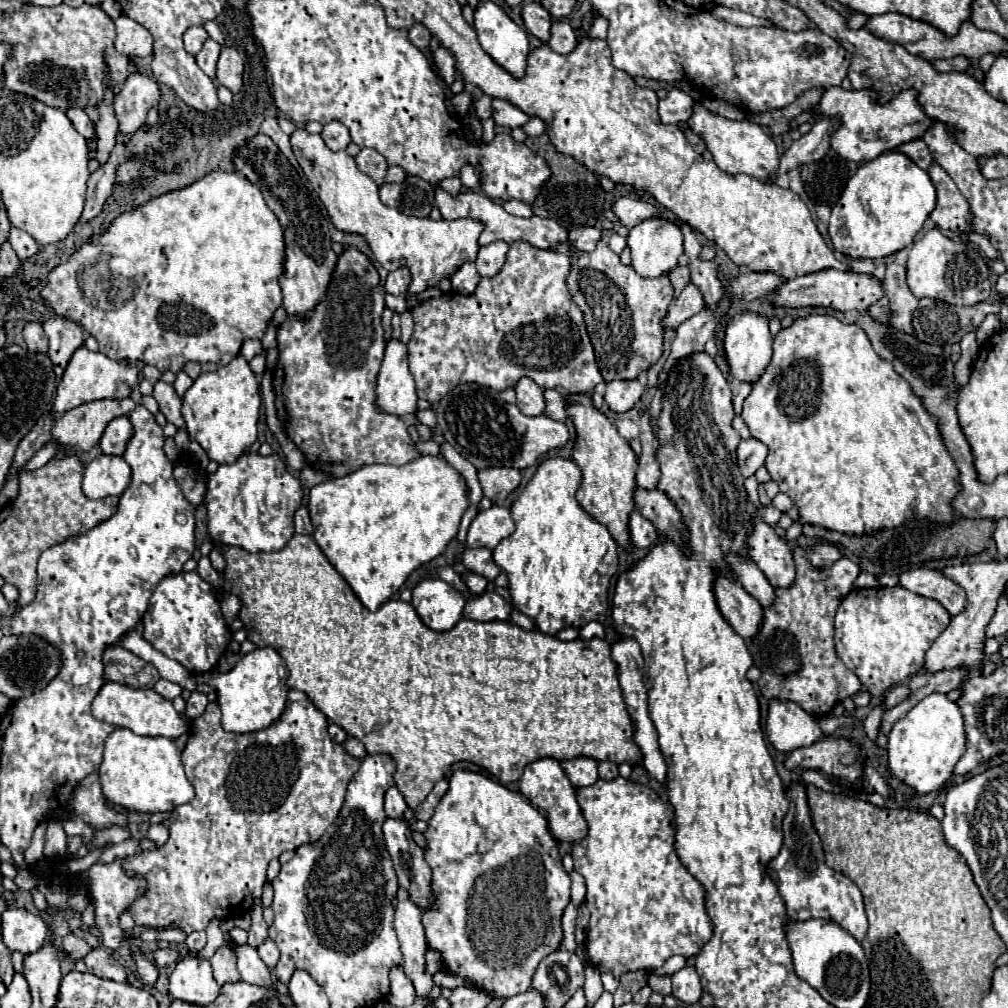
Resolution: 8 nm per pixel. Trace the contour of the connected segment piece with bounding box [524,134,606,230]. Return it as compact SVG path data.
M542 134L538 138L526 138L524 144L530 150L534 150L538 156L542 156L548 162L550 172L552 172L550 178L540 188L538 196L532 200L532 204L530 204L532 212L540 218L556 220L566 230L598 226L598 220L602 218L602 212L604 212L604 196L606 196L598 178L592 172L588 172L584 166L576 164L576 160L572 160L570 156L556 152L556 148L552 148L552 144L548 140L548 134Z

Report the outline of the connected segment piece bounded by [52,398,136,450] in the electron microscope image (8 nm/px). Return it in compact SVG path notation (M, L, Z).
M132 398L120 400L92 400L68 410L54 422L52 440L62 448L90 450L98 444L104 428L118 416L128 416L136 408Z

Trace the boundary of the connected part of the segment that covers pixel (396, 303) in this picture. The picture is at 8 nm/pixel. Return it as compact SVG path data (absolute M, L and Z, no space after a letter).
M386 294L386 306L394 312L404 312L406 310L406 296L392 296L392 294Z

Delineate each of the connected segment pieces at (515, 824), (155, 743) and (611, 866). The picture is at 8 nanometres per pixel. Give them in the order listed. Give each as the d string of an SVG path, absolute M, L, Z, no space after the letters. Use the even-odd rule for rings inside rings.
M456 770L448 778L448 792L436 806L424 834L428 840L426 860L434 874L434 904L422 912L428 946L442 952L442 966L448 974L470 978L494 998L526 992L538 962L558 950L560 918L570 902L570 876L562 868L558 842L548 830L546 816L500 782L478 772Z
M116 728L104 744L104 760L98 768L102 794L110 804L136 812L170 812L194 796L194 788L184 774L180 750L164 736L138 736L128 728Z
M618 776L618 778L610 780L610 782L598 780L592 786L576 788L576 798L578 798L578 804L584 810L584 818L588 822L588 834L580 842L574 842L574 846L572 846L572 858L574 858L576 872L582 874L584 880L586 880L586 906L590 910L590 924L588 924L588 936L586 936L586 952L588 952L588 958L590 958L592 966L596 970L600 970L600 972L608 972L614 978L618 978L620 974L632 972L632 970L660 968L674 954L682 954L686 958L692 956L692 954L698 954L702 950L702 946L712 938L714 926L712 926L710 916L706 914L706 906L704 906L704 902L706 902L706 890L704 890L704 886L686 870L686 866L680 862L680 858L678 858L678 854L674 850L676 828L674 828L674 808L672 808L672 804L660 800L660 796L652 788L646 788L646 786L636 784L632 780L624 780L622 776Z

